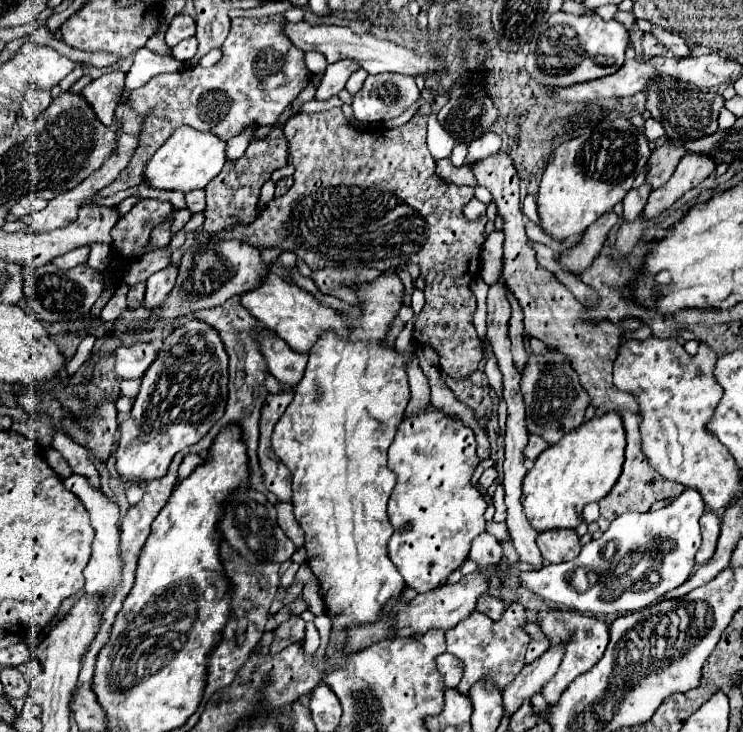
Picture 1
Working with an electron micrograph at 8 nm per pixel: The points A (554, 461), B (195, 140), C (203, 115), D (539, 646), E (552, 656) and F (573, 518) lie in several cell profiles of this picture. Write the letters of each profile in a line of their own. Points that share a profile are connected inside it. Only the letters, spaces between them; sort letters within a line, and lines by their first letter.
A F
B
C
D
E

